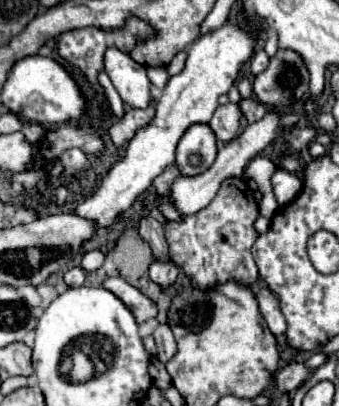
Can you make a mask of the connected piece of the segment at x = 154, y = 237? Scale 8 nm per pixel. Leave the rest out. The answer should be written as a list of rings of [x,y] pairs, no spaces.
[[[144,215],[140,219],[140,225],[138,225],[138,233],[140,237],[152,247],[152,253],[154,253],[154,259],[166,259],[168,257],[168,243],[164,239],[164,231],[162,231],[162,223],[156,221],[154,217],[150,215]]]

